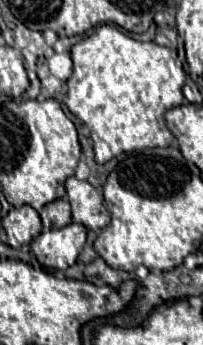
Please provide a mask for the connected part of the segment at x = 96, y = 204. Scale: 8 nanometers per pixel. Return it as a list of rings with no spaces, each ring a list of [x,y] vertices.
[[[70,176],[66,180],[66,196],[72,204],[74,222],[90,230],[100,230],[110,224],[110,212],[102,202],[102,194],[90,182]]]

